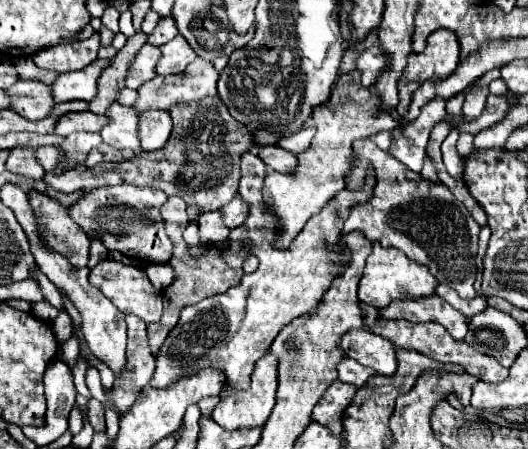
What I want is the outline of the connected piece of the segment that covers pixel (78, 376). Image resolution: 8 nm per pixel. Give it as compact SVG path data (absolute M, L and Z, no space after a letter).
M79 356L79 358L77 358L77 364L73 366L73 378L75 378L77 392L83 394L83 396L87 396L87 398L93 398L91 392L89 392L89 388L87 388L87 384L85 384L85 372L87 372L89 366L91 366L91 364L89 364L85 358Z

